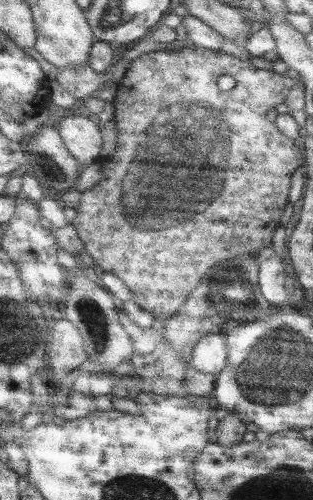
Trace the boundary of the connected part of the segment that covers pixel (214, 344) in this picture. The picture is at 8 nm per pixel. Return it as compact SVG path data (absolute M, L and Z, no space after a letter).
M206 334L194 346L191 360L187 365L199 372L217 375L227 364L227 349L223 334Z

